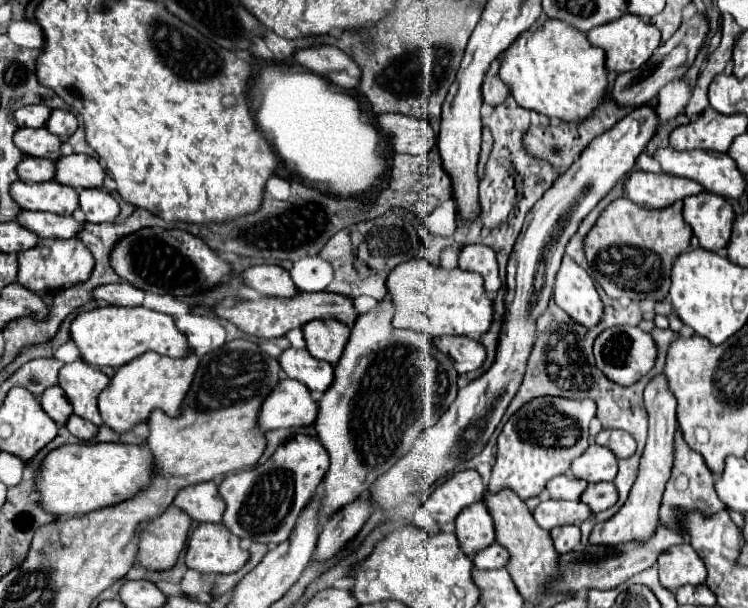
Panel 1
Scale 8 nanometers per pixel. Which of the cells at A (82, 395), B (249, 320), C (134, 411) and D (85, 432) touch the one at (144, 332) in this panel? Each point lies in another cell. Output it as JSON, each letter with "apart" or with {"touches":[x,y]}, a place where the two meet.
{"A":{"touches":[90,364]},"B":"apart","C":{"touches":[155,352]},"D":"apart"}

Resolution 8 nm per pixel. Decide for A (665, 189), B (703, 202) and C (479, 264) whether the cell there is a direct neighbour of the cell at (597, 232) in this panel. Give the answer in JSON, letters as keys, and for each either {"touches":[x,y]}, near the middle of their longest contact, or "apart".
{"A":{"touches":[650,208]},"B":{"touches":[685,219]},"C":"apart"}

